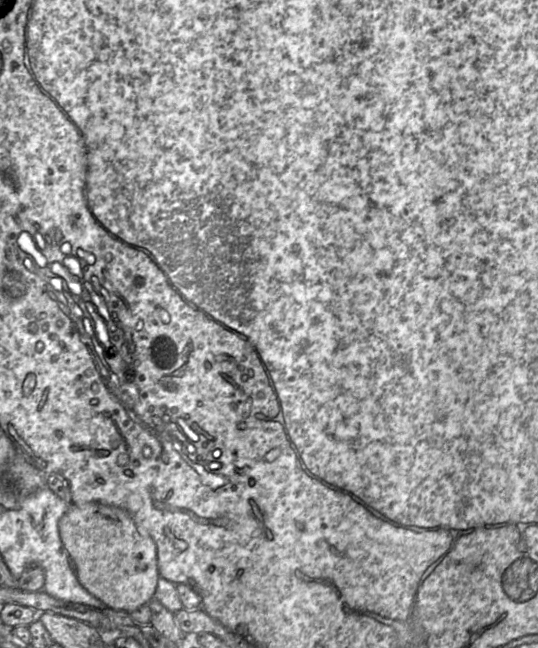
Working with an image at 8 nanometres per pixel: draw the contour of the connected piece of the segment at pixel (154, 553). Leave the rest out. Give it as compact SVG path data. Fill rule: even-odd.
M96 501L70 503L68 511L59 520L59 533L79 582L105 606L130 613L153 599L160 578L157 546L128 511Z

